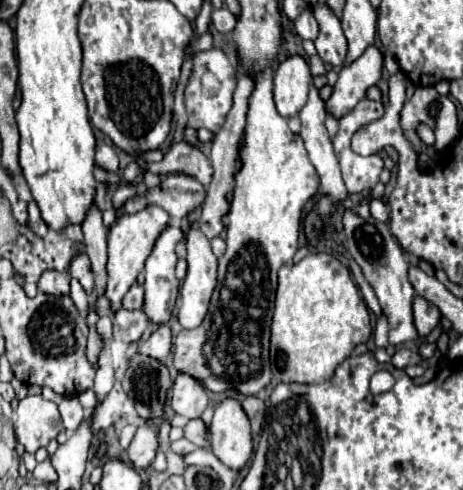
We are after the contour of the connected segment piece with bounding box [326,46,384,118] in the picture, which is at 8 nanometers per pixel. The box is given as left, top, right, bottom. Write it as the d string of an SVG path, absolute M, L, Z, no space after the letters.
M370 46L356 62L344 66L338 74L330 100L326 100L326 110L334 118L348 114L348 110L352 110L366 96L366 90L380 80L382 64L382 52L376 46Z

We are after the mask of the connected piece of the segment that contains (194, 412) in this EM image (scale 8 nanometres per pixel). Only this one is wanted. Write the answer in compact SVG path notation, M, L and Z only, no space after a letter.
M178 374L172 386L172 408L186 418L200 418L208 406L208 390L188 374Z

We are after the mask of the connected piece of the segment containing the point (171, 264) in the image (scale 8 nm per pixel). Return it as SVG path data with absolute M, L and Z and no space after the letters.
M168 224L166 230L156 240L152 254L146 260L144 312L154 324L164 324L170 320L170 312L178 296L178 278L174 274L176 268L174 248L182 238L184 238L182 228L178 224Z

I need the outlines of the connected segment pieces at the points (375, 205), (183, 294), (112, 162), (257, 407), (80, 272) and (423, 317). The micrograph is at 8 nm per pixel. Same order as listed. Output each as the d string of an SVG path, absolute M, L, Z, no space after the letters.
M372 200L370 202L370 214L380 220L380 222L388 222L388 210L386 210L386 204L382 200Z
M192 224L188 236L186 236L186 248L188 248L188 274L182 282L180 288L180 308L178 308L178 320L182 324L182 328L192 330L196 326L200 326L200 322L204 320L206 312L208 312L208 304L210 304L210 296L214 292L216 286L216 256L210 250L210 240L198 230L196 224Z
M98 142L98 146L96 146L96 164L102 166L104 170L108 170L108 172L116 172L118 170L118 156L116 156L114 148L104 144L104 142Z
M246 396L242 402L242 408L252 422L252 434L258 434L264 422L264 402L258 396Z
M78 254L78 256L72 258L72 262L70 262L70 276L80 280L84 290L88 294L92 294L92 290L94 290L94 278L92 278L92 268L90 268L90 262L88 262L86 254Z
M416 296L412 310L414 310L414 326L416 326L416 330L418 330L418 336L420 336L420 338L428 336L428 334L432 332L432 328L434 328L434 326L438 324L438 320L440 320L438 308L432 306L430 302L426 302L424 298Z

